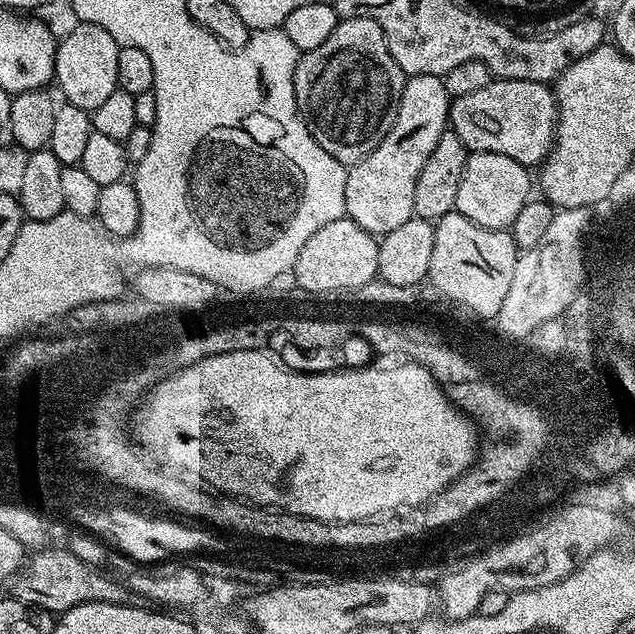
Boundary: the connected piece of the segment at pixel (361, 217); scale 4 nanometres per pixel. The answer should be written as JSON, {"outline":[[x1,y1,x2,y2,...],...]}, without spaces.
{"outline":[[422,74,405,79,386,138,366,158,348,168,344,207,347,219,377,238,413,219,414,186,418,186,418,174,422,174,426,158,449,127,449,107,450,97,441,77]]}

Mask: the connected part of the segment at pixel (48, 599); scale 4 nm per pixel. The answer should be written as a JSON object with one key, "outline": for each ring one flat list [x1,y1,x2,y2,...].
{"outline":[[45,546,33,551,27,557,22,571,15,577,15,599,24,604,31,604,43,611,63,614,74,606,82,606,90,602,106,602,107,604,132,604,133,593,127,583,107,576,107,571,94,565,88,565,81,558,75,557,67,547,51,548]]}

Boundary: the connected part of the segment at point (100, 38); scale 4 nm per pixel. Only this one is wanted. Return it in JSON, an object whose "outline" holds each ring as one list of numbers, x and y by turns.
{"outline":[[93,24,75,25,73,32,68,32,56,45,56,74,55,87,60,87,63,99,69,104,78,106,92,113,110,94,114,94,118,82,118,54,120,45,102,30,102,26]]}

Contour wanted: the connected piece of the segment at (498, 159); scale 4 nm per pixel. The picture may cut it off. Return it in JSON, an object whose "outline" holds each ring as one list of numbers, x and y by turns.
{"outline":[[471,153,462,170,462,182,458,182,455,211,483,228,511,229,514,218,518,218,518,212,528,204,534,192,534,180,528,177,528,172,525,165,506,158,506,154]]}

